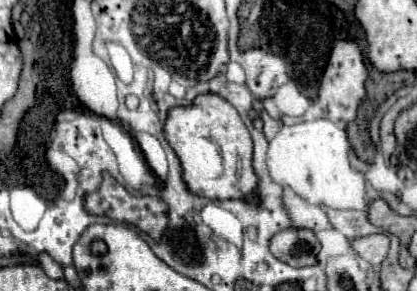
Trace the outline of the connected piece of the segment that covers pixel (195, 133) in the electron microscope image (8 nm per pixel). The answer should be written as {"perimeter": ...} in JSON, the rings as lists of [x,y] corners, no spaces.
{"perimeter":[[[199,95],[189,107],[175,107],[165,123],[165,137],[183,165],[189,189],[209,199],[255,201],[257,177],[251,167],[253,143],[247,127],[231,103],[219,95]]]}

